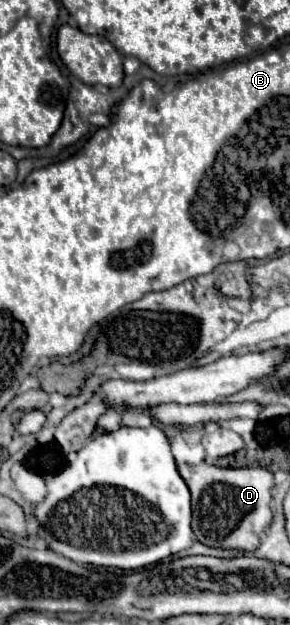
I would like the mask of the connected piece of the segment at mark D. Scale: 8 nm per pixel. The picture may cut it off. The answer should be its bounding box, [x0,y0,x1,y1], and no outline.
[178,461,272,551]

